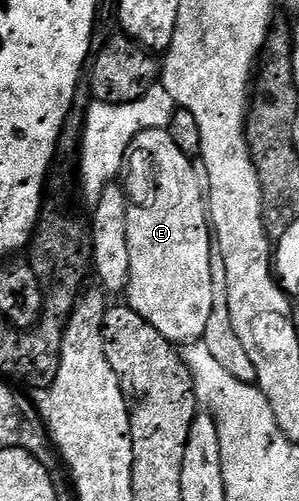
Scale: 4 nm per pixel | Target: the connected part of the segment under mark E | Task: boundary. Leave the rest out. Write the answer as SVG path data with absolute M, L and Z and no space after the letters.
M151 128L134 138L128 148L124 190L128 194L126 242L130 246L130 278L126 289L127 307L133 308L158 334L177 346L204 339L206 321L214 310L214 286L210 282L210 250L214 236L206 207L206 192L201 177L192 169L193 161L170 138L167 130Z

